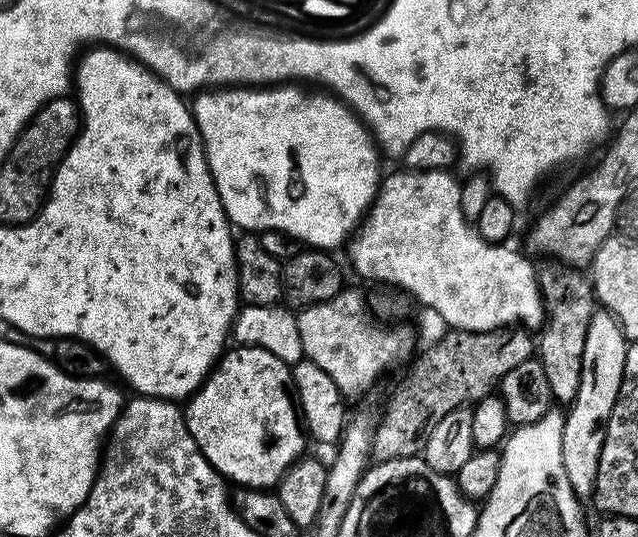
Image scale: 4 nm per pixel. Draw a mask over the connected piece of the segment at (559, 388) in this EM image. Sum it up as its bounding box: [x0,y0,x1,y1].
[536,264,596,404]

